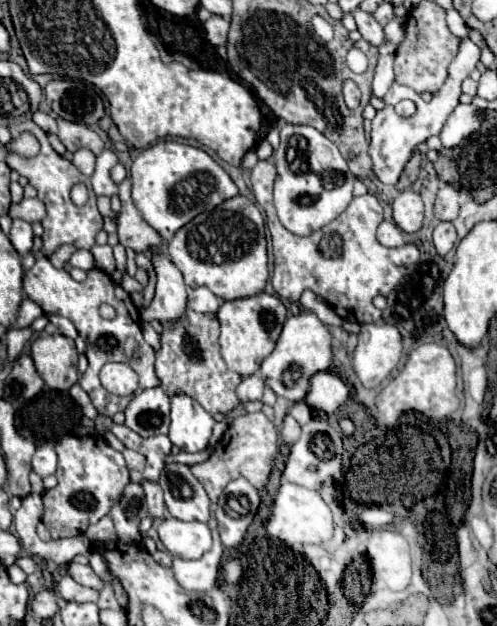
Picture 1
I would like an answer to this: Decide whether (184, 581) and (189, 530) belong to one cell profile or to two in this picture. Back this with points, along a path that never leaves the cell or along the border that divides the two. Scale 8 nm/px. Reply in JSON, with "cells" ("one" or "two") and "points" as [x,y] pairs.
{"cells":"two","points":[[173,558],[180,557],[181,559],[199,559],[199,557],[202,557],[207,551],[210,551],[210,548],[212,547],[212,540],[214,537]]}

